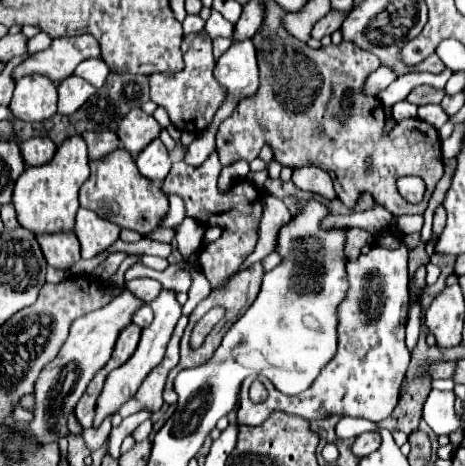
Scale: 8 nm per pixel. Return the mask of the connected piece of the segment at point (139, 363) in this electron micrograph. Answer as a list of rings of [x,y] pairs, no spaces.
[[[162,289],[160,295],[150,303],[150,307],[152,307],[152,311],[154,311],[154,321],[152,321],[150,327],[146,327],[146,329],[142,331],[142,337],[140,337],[140,343],[138,343],[136,353],[134,353],[122,367],[114,369],[114,371],[108,375],[108,379],[106,379],[106,383],[104,383],[104,389],[102,389],[102,395],[98,397],[98,415],[96,415],[96,419],[94,419],[94,427],[98,427],[104,417],[116,413],[116,411],[138,391],[140,383],[144,381],[144,375],[150,373],[150,371],[162,361],[162,355],[164,355],[166,345],[168,345],[168,341],[170,341],[170,335],[172,335],[172,331],[174,331],[174,327],[176,327],[180,315],[182,315],[182,305],[176,301],[176,291],[172,291],[172,289]]]

